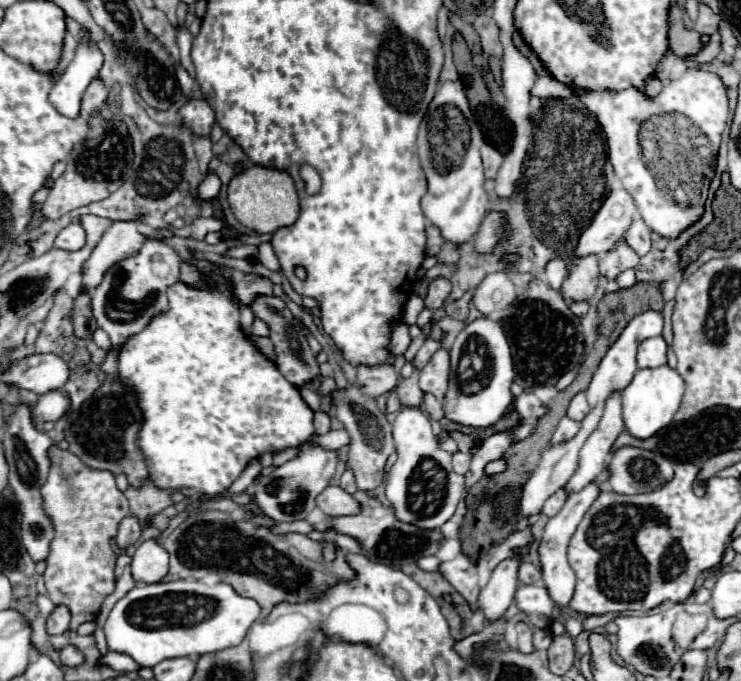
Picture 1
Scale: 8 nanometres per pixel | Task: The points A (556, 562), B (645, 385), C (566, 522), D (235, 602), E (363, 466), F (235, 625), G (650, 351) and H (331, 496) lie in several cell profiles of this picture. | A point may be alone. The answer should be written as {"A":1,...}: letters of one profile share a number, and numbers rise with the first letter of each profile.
{"A":1,"B":2,"C":1,"D":3,"E":4,"F":3,"G":5,"H":6}

